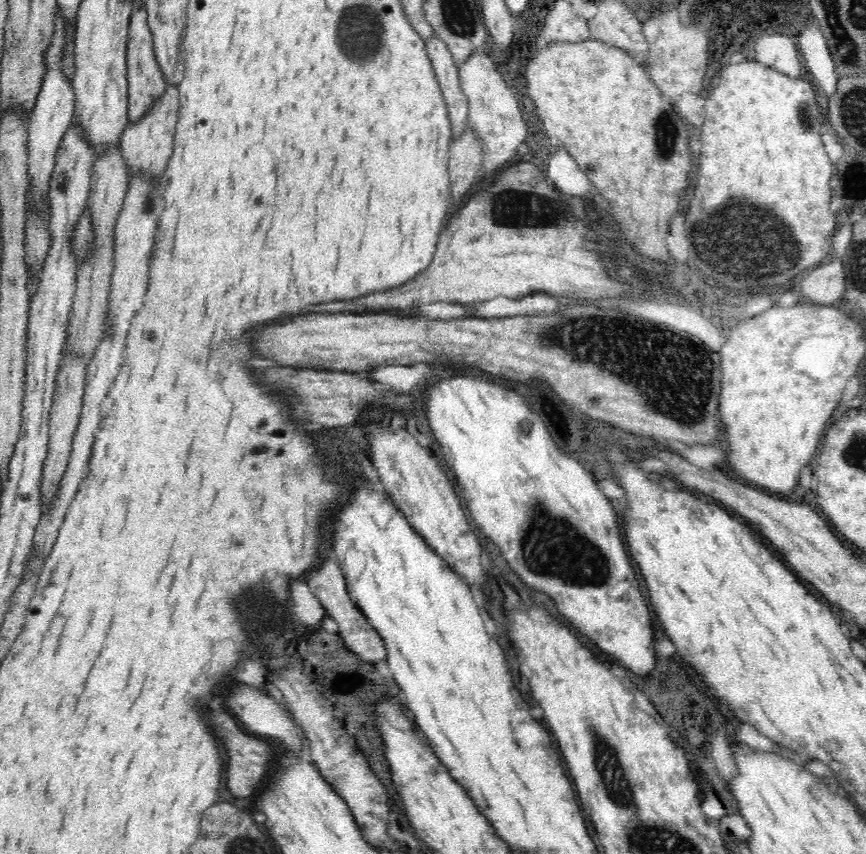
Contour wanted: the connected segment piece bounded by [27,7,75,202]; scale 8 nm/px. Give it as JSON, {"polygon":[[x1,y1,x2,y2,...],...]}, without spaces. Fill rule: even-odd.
{"polygon":[[60,7,57,9,57,16,55,17,55,29,52,44,47,48,46,67,47,76,44,78,42,88,36,98,34,110,28,116,27,129,29,132,27,146,28,146,28,170,30,187,28,197,31,197,33,202,42,202,42,200,49,200,50,180,52,172,54,172,54,164,56,164,56,152,60,149,62,143,61,138,67,133,68,126,72,124,75,118,75,94,70,79,66,79,64,71,61,67,61,58,63,57,63,47,66,46,66,38,68,38,67,29,70,28,68,21,62,17]]}

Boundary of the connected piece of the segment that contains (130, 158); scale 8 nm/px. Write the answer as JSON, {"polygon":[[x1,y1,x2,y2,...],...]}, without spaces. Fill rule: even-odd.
{"polygon":[[172,84,172,86,166,86,162,98,158,98,154,102,154,106,148,110,148,114,144,114,138,122,128,122,128,126,122,132,120,144,121,153,129,168,130,179,134,174,145,176,145,178,148,176,158,178,164,174,173,152,175,126,179,119,179,110,179,87]]}

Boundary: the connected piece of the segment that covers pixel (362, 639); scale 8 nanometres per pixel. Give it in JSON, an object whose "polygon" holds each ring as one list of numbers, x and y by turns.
{"polygon":[[318,559,318,566,304,574,304,581,312,591,312,594,320,600,322,606,326,609,327,616,338,623,339,634,342,636,346,646,354,654,358,654,364,662,369,662,373,665,387,661,386,647,382,637,376,632,376,629,368,625,366,617,350,598,346,579,344,579,341,568,332,559,327,559,323,562]]}

